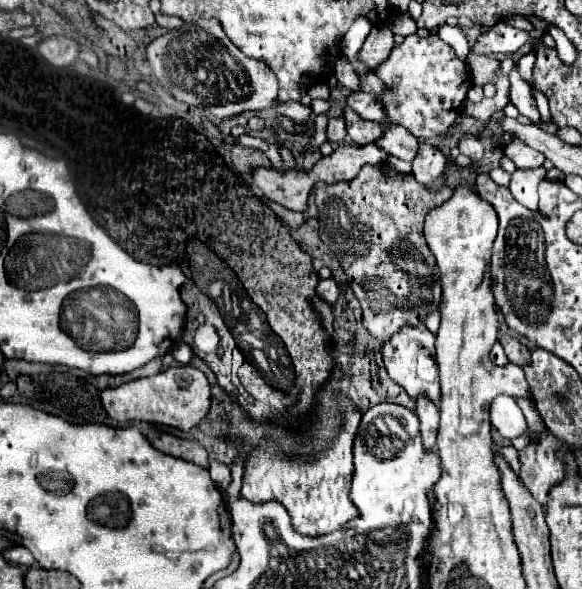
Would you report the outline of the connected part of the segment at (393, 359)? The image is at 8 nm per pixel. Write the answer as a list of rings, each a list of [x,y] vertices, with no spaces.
[[[405,325],[389,343],[383,343],[383,363],[391,379],[395,379],[409,395],[411,399],[417,399],[419,395],[431,397],[435,405],[439,405],[439,375],[437,365],[433,359],[435,351],[435,335],[425,325]]]

